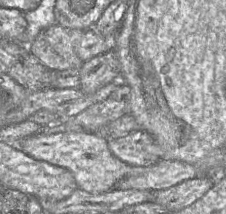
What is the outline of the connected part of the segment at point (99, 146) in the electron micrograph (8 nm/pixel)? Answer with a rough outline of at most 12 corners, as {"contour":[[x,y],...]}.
{"contour":[[36,133],[17,147],[69,170],[79,189],[112,190],[131,169],[100,133]]}

